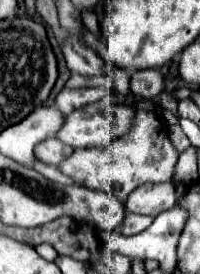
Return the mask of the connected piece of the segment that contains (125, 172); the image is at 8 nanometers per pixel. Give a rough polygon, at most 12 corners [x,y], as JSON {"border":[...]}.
{"border":[[137,111],[125,139],[59,163],[83,187],[125,201],[171,181],[179,155],[167,123]]}

